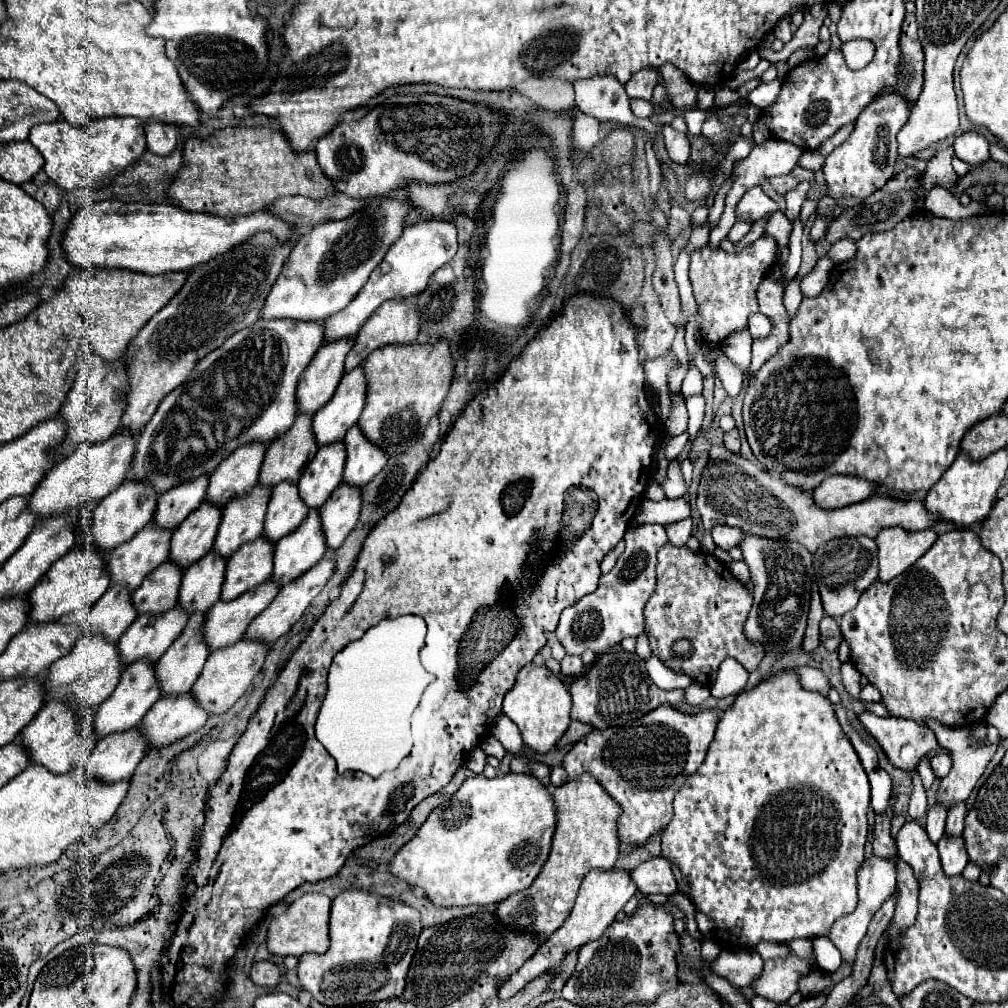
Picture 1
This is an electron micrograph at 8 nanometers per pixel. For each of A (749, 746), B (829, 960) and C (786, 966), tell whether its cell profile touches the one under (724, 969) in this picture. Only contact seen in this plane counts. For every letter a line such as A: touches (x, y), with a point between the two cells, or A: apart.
A: touches (738, 949)
B: apart
C: touches (759, 974)

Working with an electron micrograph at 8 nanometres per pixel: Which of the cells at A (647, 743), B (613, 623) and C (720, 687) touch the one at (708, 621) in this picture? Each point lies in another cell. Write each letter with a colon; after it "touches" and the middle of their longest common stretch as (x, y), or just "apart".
A: apart
B: touches (654, 586)
C: touches (732, 658)

